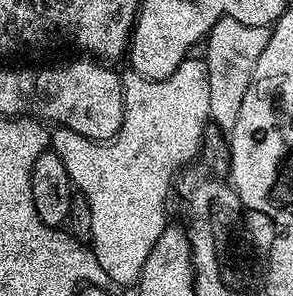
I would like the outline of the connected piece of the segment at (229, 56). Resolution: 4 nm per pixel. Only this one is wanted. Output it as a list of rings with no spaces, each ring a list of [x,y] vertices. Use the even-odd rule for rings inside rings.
[[[233,16],[220,17],[211,27],[209,36],[204,42],[203,59],[207,63],[207,71],[211,79],[211,107],[209,121],[217,124],[221,131],[235,127],[235,118],[239,115],[239,106],[243,103],[243,95],[247,95],[247,87],[253,81],[255,63],[259,63],[259,55],[263,55],[263,47],[267,47],[270,26],[251,27],[247,23],[239,23]]]

